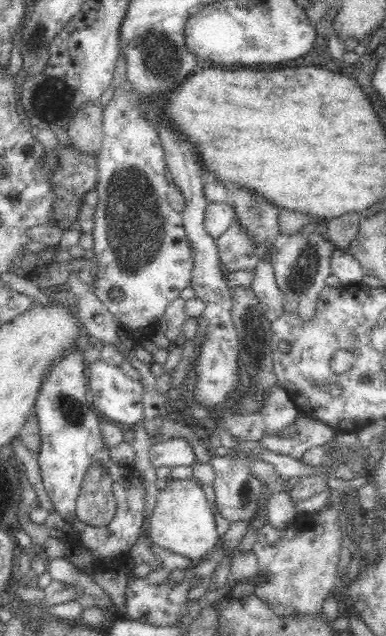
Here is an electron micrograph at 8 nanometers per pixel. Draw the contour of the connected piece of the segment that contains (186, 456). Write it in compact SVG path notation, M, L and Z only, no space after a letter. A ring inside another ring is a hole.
M180 437L170 438L167 441L152 444L149 449L151 464L155 468L169 466L171 468L180 465L192 467L195 464L195 453L191 441Z

